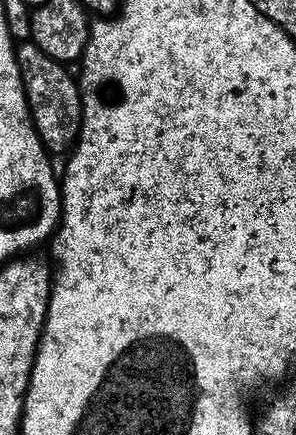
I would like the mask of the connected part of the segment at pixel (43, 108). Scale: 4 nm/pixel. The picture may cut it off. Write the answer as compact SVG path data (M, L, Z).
M24 40L16 46L16 63L22 76L24 95L28 101L28 111L41 142L49 151L71 151L80 134L82 104L77 79L68 75L69 67L54 60L30 40Z

